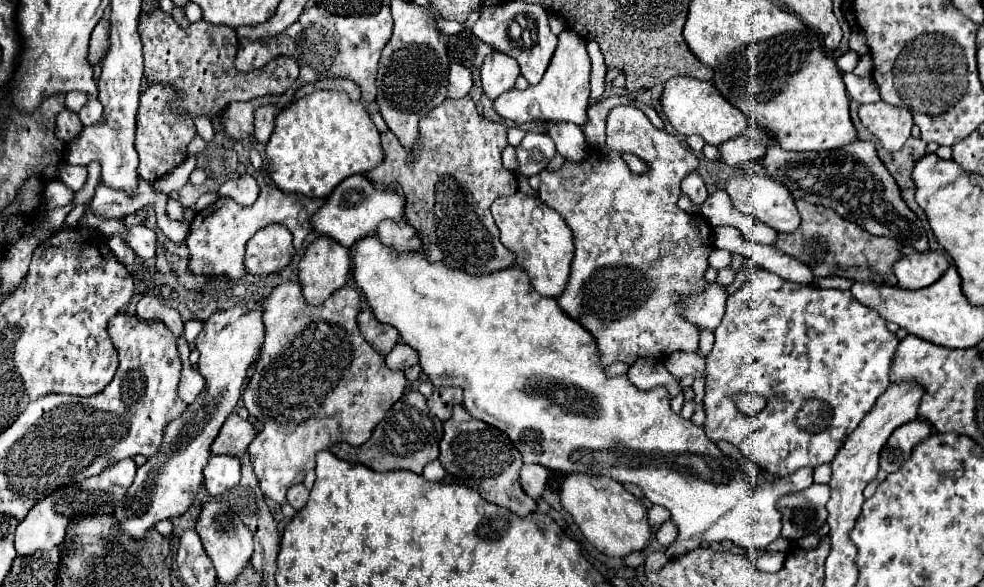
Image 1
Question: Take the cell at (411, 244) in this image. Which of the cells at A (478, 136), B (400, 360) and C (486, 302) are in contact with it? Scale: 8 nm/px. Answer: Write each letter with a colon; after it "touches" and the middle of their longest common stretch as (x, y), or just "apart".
A: touches (416, 235)
B: apart
C: touches (394, 250)

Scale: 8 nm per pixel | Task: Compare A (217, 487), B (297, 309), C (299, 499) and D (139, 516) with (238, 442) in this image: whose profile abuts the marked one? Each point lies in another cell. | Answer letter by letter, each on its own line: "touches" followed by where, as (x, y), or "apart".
A: touches (228, 455)
B: touches (250, 442)
C: apart
D: touches (219, 432)

